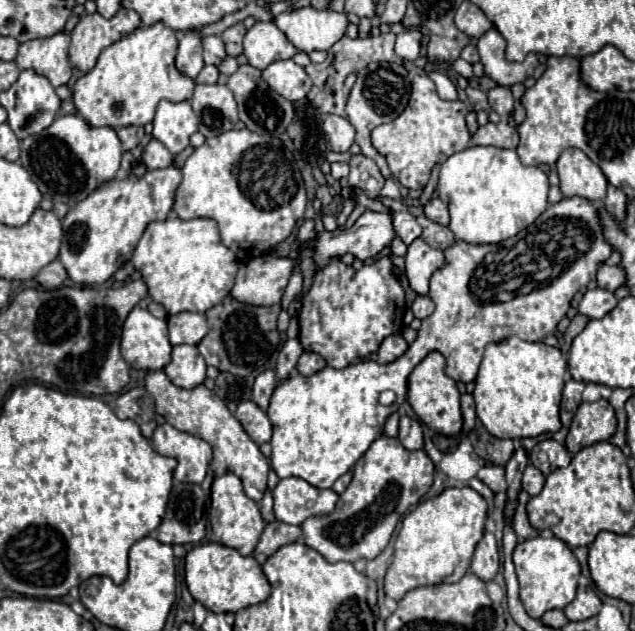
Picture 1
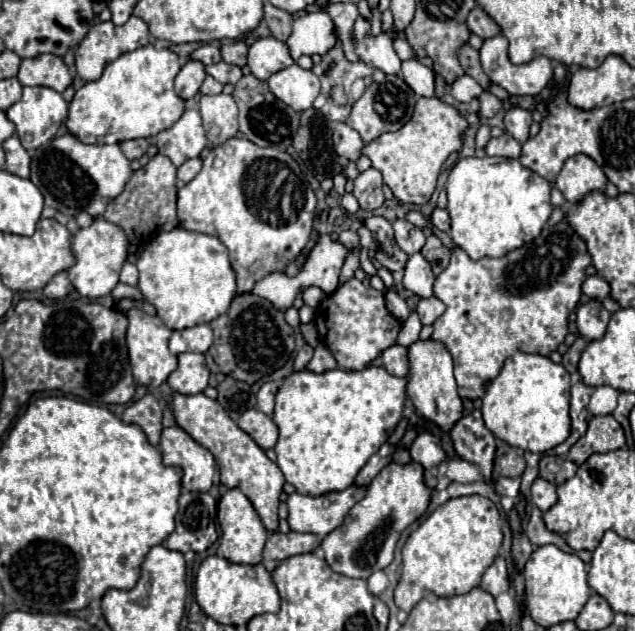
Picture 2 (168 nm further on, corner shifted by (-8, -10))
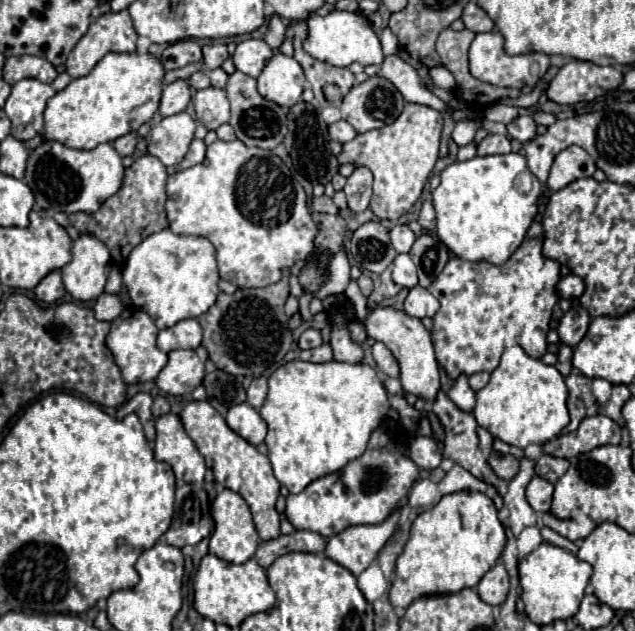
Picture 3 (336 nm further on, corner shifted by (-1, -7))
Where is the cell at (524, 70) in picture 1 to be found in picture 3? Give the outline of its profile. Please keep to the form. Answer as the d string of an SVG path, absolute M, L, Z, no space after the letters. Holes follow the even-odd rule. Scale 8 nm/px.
M492 30L492 32L476 34L474 42L470 44L468 66L470 66L470 74L474 78L482 80L482 82L488 82L488 84L494 84L494 86L504 86L504 88L524 88L524 86L536 84L544 76L544 72L550 66L550 56L538 54L538 52L510 56L510 54L504 52L502 34L498 30Z

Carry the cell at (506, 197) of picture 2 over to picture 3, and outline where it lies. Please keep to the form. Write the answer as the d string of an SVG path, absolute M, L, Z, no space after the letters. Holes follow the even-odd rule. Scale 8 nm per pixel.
M520 152L484 158L476 156L446 166L440 178L440 186L432 192L438 238L462 260L504 264L526 238L542 192L542 184L526 166L526 158Z

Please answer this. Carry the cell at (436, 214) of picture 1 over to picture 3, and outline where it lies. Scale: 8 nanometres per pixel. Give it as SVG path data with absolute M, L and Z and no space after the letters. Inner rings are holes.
M426 200L426 202L422 204L420 216L418 216L418 224L420 224L424 230L428 230L428 232L432 232L432 230L436 228L436 212L434 212L434 206L432 206L430 200Z

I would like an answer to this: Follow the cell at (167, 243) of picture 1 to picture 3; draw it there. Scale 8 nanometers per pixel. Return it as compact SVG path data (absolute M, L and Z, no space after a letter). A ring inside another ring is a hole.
M168 228L144 238L130 252L122 280L132 304L150 314L158 330L172 328L176 322L186 318L198 318L216 302L220 292L214 246L206 238L178 236Z

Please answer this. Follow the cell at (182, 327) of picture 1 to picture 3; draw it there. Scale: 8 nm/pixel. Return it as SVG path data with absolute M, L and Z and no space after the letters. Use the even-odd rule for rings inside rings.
M182 320L174 328L166 328L158 334L158 348L172 352L178 348L198 348L202 342L202 328L196 320Z

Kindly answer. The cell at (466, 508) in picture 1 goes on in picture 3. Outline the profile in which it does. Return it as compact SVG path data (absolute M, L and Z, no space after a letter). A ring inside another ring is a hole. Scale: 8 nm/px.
M454 492L444 496L432 510L418 514L412 522L410 540L406 542L402 554L396 560L396 580L390 588L390 604L408 608L412 600L432 594L454 594L462 588L474 588L480 578L496 564L506 546L506 532L498 520L498 510L494 502L480 492Z

